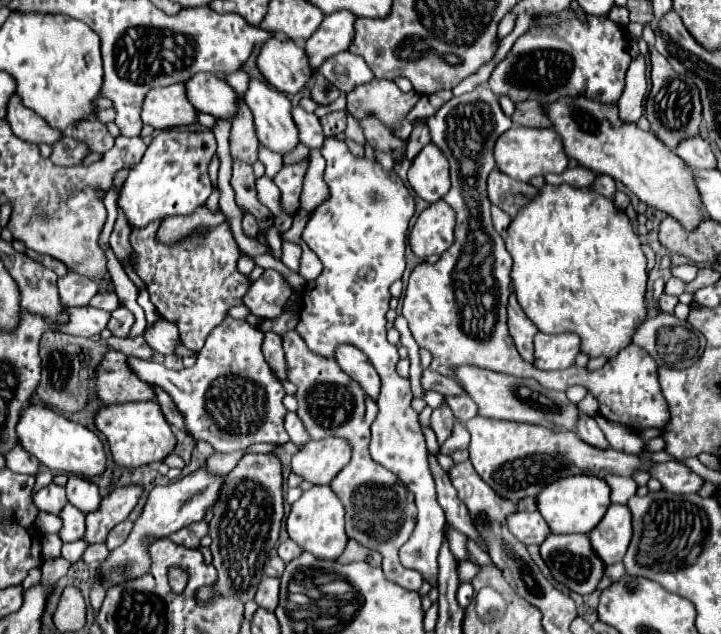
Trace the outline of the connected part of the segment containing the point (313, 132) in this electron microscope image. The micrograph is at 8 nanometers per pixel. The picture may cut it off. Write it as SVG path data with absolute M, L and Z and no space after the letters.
M301 106L293 108L293 120L299 128L299 140L311 150L321 150L321 144L325 142L323 126L315 114L305 112Z

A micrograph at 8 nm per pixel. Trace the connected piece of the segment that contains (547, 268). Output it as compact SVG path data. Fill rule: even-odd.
M567 184L563 186L543 186L539 196L525 206L509 224L507 228L507 252L513 258L513 270L511 270L511 282L513 282L513 290L517 294L517 300L521 304L521 308L525 310L525 314L533 320L533 324L545 332L545 334L561 334L561 332L573 332L581 338L581 354L589 356L589 358L615 358L623 348L629 346L629 342L633 342L633 336L637 332L637 328L645 322L647 318L647 262L645 262L645 254L641 250L641 242L637 232L633 230L629 218L619 212L613 206L613 200L607 200L603 196L597 196L595 192L589 192L589 188L571 188Z

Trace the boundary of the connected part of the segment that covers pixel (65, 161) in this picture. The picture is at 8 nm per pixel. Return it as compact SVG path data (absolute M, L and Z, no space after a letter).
M63 136L61 142L53 144L53 154L51 160L59 166L75 166L75 164L83 164L83 160L89 156L89 148L85 148L85 144L77 144L77 140L73 140L71 136Z

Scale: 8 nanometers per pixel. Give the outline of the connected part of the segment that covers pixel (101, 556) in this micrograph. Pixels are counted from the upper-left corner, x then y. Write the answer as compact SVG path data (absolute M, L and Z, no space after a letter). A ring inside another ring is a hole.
M95 544L89 546L81 558L87 565L93 566L95 563L104 561L109 553L110 551L108 550L106 544Z

